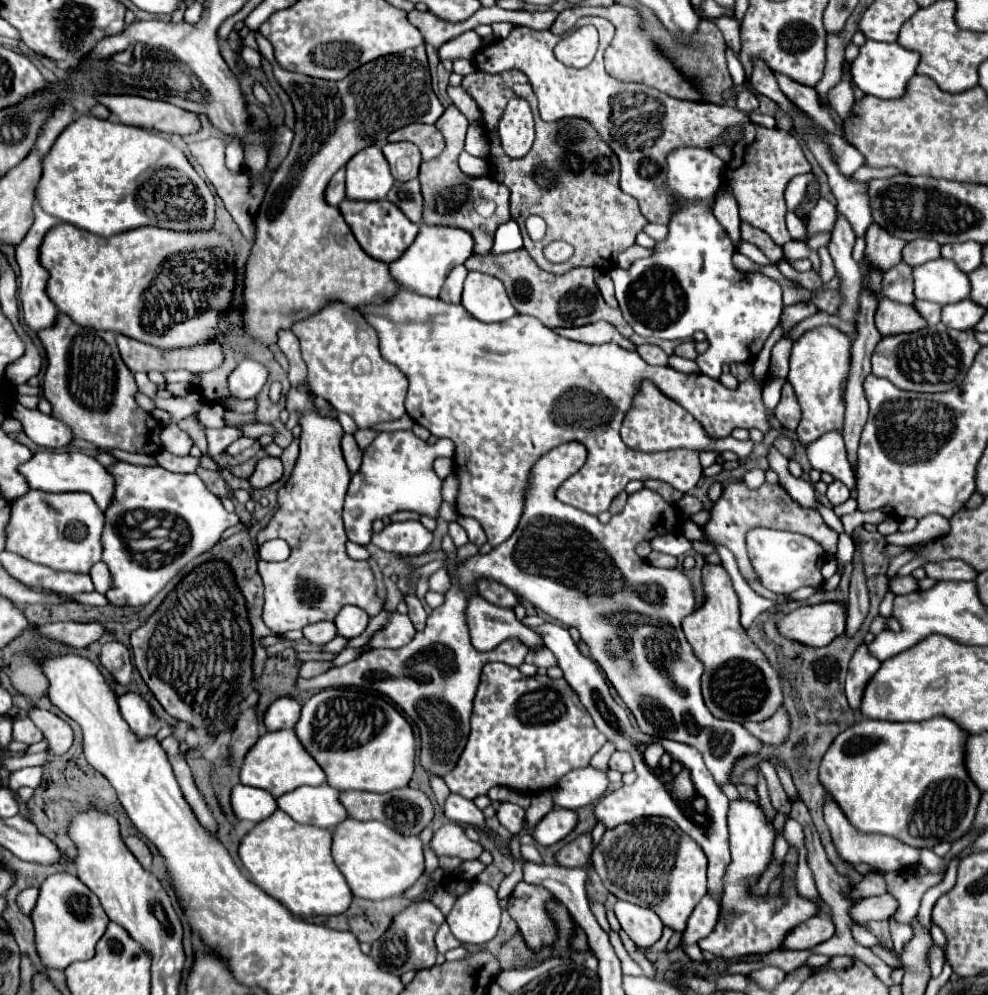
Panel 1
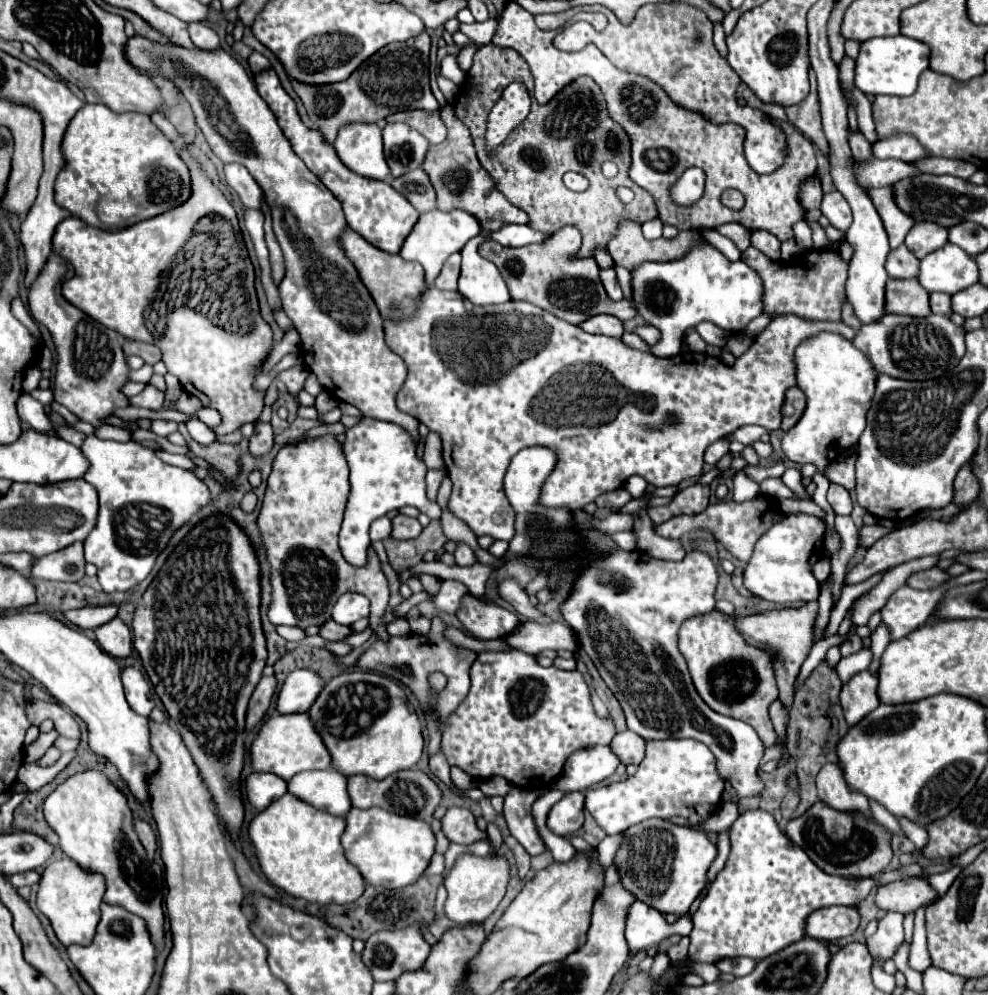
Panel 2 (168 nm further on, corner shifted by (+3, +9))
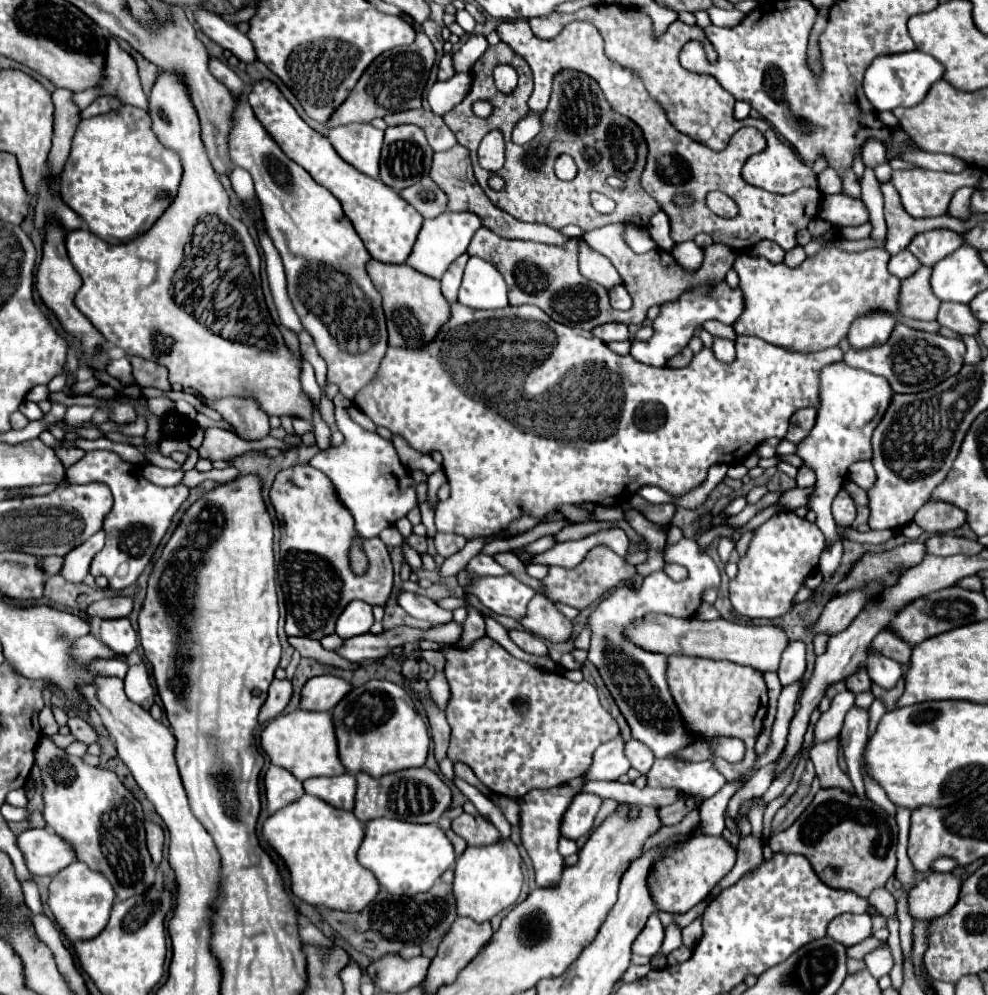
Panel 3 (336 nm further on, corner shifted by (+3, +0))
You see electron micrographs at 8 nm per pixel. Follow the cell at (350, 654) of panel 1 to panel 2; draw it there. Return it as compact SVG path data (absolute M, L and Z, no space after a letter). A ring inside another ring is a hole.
M398 619L389 623L386 630L391 636L407 636L407 634L411 633L407 619Z

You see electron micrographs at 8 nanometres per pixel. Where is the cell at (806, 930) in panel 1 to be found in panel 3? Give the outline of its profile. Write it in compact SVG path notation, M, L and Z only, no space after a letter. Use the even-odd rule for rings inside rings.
M867 913L839 915L827 927L827 935L833 937L835 941L843 943L845 947L851 947L851 945L865 941L867 937L871 937L871 931L873 931L873 925L871 925L871 917Z

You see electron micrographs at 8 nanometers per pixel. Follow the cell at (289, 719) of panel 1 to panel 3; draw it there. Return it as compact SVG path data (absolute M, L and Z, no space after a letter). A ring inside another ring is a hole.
M335 675L313 677L301 691L301 709L331 711L351 689L353 685L349 681Z

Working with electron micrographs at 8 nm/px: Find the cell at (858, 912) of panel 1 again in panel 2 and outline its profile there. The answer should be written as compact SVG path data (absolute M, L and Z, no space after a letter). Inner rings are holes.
M909 878L909 880L897 880L885 886L879 886L875 894L875 904L881 910L893 910L893 912L911 912L917 910L921 904L931 902L935 898L935 892L929 888L927 880Z

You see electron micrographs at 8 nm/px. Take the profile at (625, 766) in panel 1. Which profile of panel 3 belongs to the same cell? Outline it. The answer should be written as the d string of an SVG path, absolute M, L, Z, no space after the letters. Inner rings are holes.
M637 739L627 741L627 745L625 745L625 755L627 755L627 759L631 761L631 765L633 765L639 773L647 773L647 771L651 769L651 765L653 765L653 759L655 759L653 751L649 751L649 747L645 747L645 743L641 743L641 741L637 741Z

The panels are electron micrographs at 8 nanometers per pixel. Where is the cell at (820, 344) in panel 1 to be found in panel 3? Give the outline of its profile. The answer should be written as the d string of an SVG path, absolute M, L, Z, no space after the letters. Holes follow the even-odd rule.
M845 363L827 365L821 371L821 405L817 409L817 423L809 433L809 439L799 443L797 455L817 473L817 491L811 497L811 509L817 513L817 527L825 535L825 549L835 541L841 541L837 535L837 525L831 517L831 501L839 493L849 465L861 459L871 459L871 435L893 399L893 389L885 377L873 375L863 369L847 367Z

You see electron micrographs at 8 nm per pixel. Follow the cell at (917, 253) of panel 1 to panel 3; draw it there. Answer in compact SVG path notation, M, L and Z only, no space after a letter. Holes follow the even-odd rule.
M933 229L915 235L915 239L909 243L909 251L923 263L933 267L937 261L951 255L955 249L959 249L965 243L963 235L951 229Z

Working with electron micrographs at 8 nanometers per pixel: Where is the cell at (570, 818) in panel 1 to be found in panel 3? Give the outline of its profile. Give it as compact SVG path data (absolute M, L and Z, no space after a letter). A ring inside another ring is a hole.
M579 793L563 817L561 835L567 839L579 839L579 837L587 835L593 827L593 819L595 819L601 803L603 803L603 799L599 795Z

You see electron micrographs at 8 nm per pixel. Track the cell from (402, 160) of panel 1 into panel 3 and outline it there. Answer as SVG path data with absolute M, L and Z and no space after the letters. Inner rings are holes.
M395 125L395 127L387 127L385 129L385 141L383 141L383 149L381 149L381 171L379 171L379 179L389 185L393 191L401 191L413 183L417 183L417 179L429 175L431 169L431 159L433 159L433 149L429 147L425 133L417 127L417 125Z

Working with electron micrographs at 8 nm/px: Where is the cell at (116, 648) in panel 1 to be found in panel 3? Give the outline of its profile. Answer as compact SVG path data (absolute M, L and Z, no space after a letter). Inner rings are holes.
M127 617L121 619L103 619L101 635L107 647L115 651L117 657L127 657L137 647L137 633L133 631Z

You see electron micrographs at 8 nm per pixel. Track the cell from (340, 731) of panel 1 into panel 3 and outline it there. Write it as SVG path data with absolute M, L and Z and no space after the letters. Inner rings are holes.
M369 681L355 687L335 709L333 723L339 741L339 757L349 773L365 771L373 777L423 767L429 753L429 731L423 715L415 711L407 689L389 681Z

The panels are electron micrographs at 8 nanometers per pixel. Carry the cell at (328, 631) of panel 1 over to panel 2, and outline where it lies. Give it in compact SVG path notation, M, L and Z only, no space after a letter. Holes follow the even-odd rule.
M333 620L325 622L321 628L319 628L319 636L325 638L325 640L343 640L347 634L351 634L349 626L341 626Z

